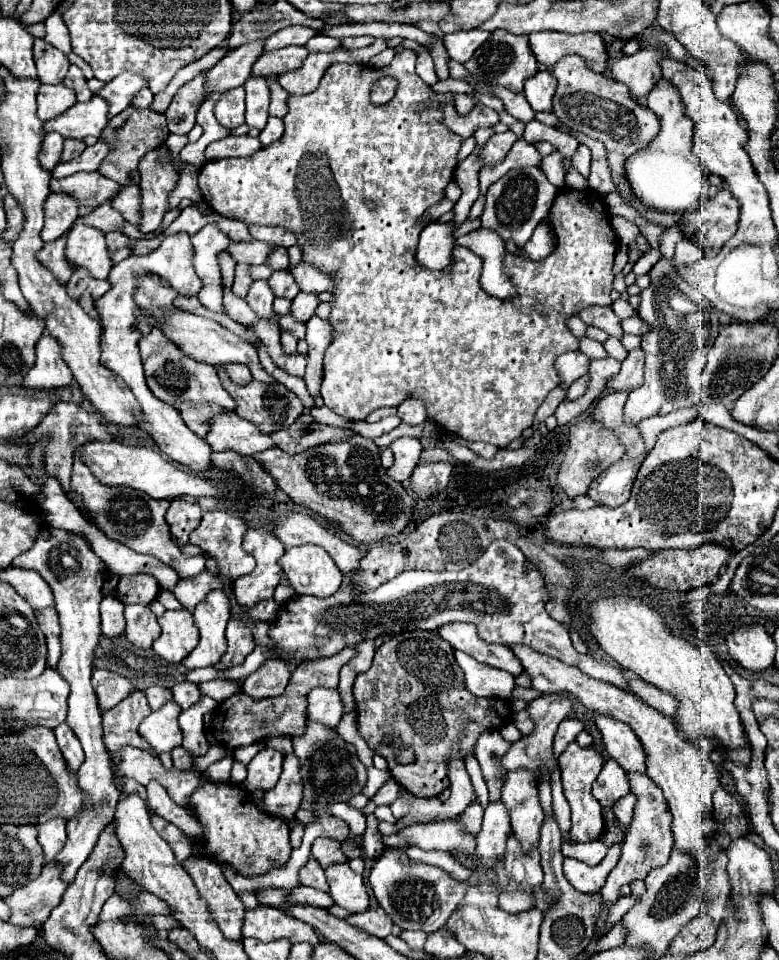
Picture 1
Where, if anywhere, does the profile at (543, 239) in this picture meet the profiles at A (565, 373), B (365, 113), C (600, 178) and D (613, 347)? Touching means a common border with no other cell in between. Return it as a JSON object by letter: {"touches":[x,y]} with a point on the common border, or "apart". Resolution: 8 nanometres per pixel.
{"A":"apart","B":{"touches":[549,254]},"C":"apart","D":"apart"}

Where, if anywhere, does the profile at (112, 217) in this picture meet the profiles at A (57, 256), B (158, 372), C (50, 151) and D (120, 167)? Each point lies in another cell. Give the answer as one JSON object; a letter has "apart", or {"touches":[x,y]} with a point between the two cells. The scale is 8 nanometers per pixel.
{"A":"apart","B":"apart","C":"apart","D":"apart"}

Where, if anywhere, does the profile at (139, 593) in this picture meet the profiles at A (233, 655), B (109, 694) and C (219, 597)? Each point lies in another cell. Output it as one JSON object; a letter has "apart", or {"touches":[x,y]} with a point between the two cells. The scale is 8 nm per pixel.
{"A":"apart","B":"apart","C":"apart"}

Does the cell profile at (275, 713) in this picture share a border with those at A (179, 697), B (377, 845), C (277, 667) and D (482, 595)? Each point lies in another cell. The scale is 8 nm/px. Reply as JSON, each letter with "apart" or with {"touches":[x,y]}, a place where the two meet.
{"A":"apart","B":"apart","C":{"touches":[271,696]},"D":{"touches":[325,657]}}

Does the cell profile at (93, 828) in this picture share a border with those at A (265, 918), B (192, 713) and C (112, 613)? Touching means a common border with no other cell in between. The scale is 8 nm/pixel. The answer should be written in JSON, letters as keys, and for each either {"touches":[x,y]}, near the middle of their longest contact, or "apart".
{"A":"apart","B":"apart","C":{"touches":[100,618]}}

